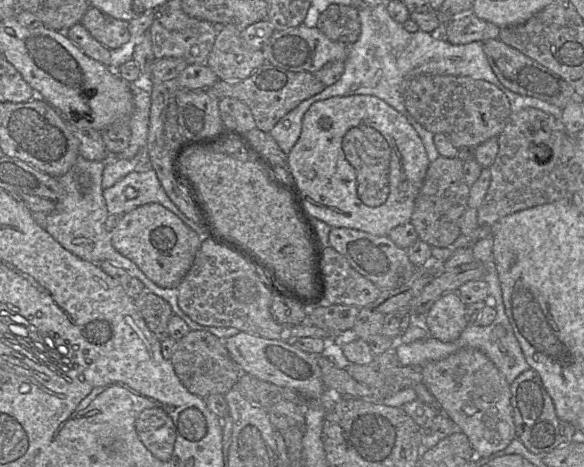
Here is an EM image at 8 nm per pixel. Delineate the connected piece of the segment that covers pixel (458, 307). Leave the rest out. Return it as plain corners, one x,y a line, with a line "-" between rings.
457,291
444,294
425,316
429,335
442,342
457,340
470,323
466,307

